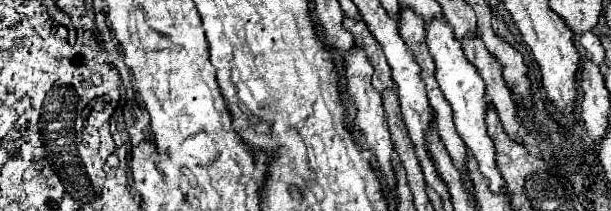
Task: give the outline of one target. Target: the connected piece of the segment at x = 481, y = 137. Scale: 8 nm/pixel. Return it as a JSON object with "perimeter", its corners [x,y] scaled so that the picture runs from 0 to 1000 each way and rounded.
{"perimeter":[[[725,76],[722,85],[712,85],[712,104],[702,104],[696,123],[696,152],[699,152],[702,256],[709,265],[709,284],[715,303],[712,360],[715,360],[715,389],[718,389],[718,408],[722,408],[732,483],[741,512],[741,578],[748,597],[748,626],[758,654],[758,673],[764,682],[764,701],[771,711],[771,730],[781,749],[784,806],[800,853],[804,900],[810,919],[817,919],[817,900],[827,910],[827,853],[823,853],[823,834],[820,834],[820,815],[813,796],[813,768],[810,768],[810,692],[807,692],[807,664],[800,654],[797,607],[794,607],[794,531],[797,531],[794,389],[781,351],[777,313],[761,275],[761,256],[755,237],[755,199],[745,180],[741,133],[735,123],[735,104]]]}

